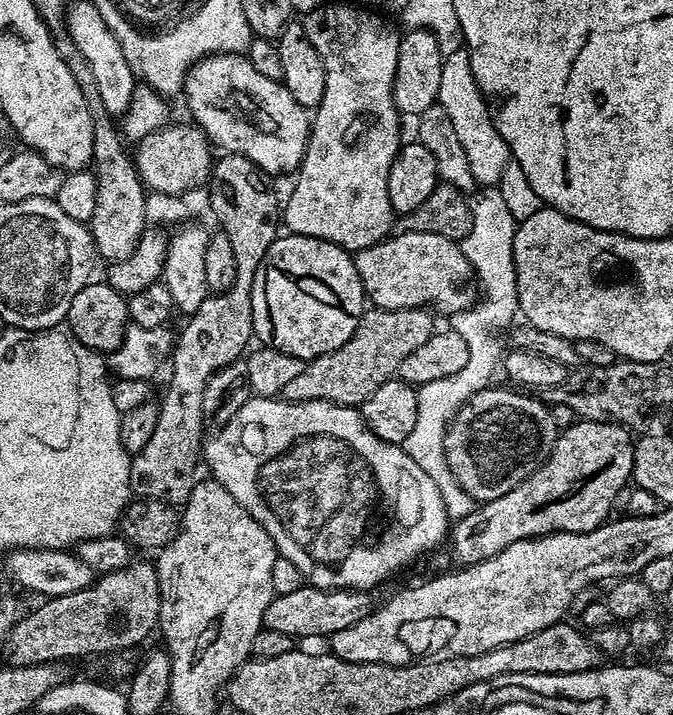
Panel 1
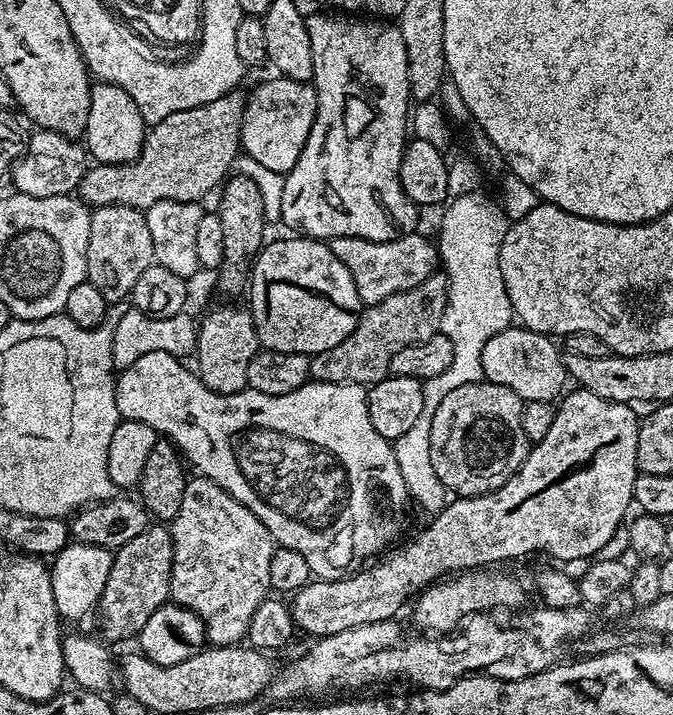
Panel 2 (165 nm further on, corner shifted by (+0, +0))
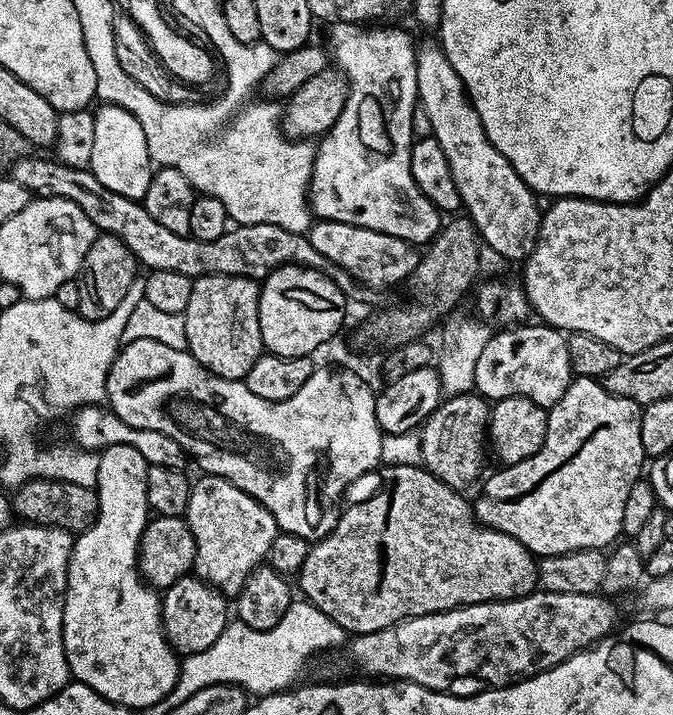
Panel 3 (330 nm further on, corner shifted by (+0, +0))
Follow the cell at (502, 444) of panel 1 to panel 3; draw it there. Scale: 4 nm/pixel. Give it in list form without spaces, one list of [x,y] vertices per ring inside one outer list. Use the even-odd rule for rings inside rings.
[[[479,394],[447,397],[419,429],[423,467],[457,490],[467,489],[467,484],[476,479],[479,481],[484,468],[484,452],[486,456],[489,411],[489,401]]]

